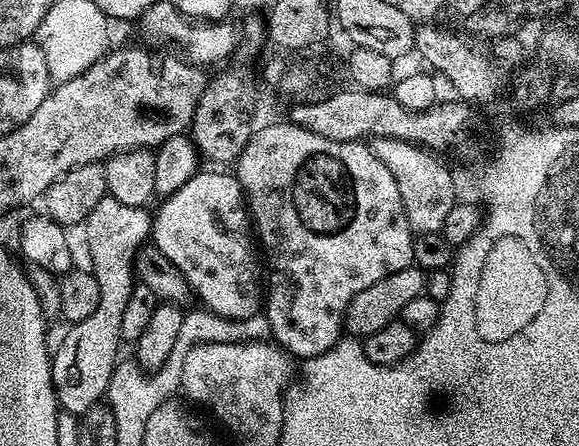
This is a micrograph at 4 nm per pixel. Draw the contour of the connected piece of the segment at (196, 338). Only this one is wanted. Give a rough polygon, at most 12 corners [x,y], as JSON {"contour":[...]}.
{"contour":[[188,310],[169,361],[120,362],[108,407],[157,409],[181,387],[183,358],[204,343],[270,336],[266,314],[225,319]]}

